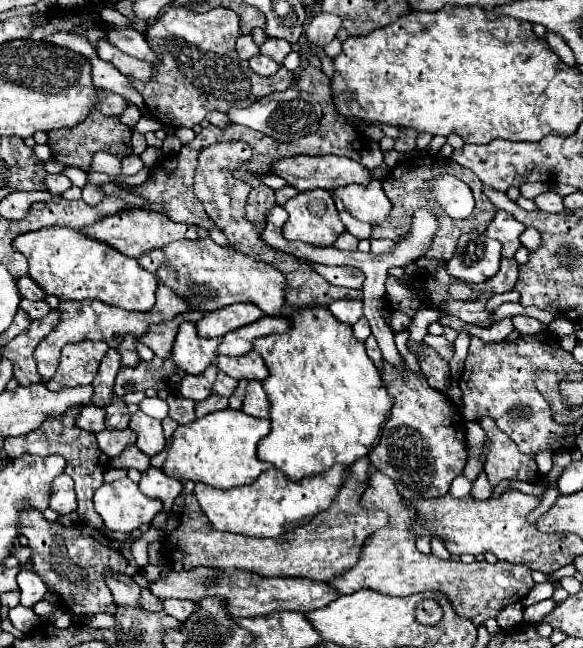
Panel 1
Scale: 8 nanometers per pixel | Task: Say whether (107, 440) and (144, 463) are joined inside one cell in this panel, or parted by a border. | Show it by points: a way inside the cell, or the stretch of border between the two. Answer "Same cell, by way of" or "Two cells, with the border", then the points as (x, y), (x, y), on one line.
Two cells, with the border (111, 458), (119, 457), (119, 454), (122, 454), (122, 451), (124, 451), (126, 447), (136, 444)

